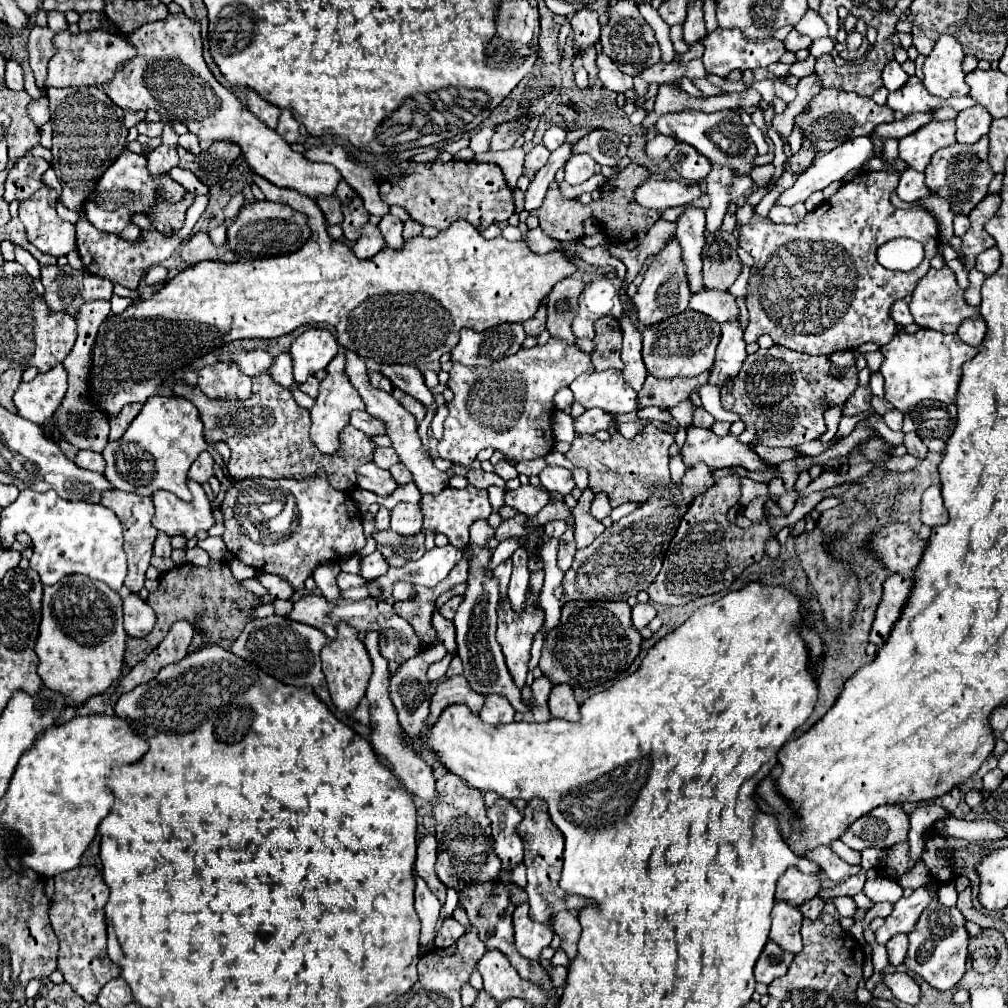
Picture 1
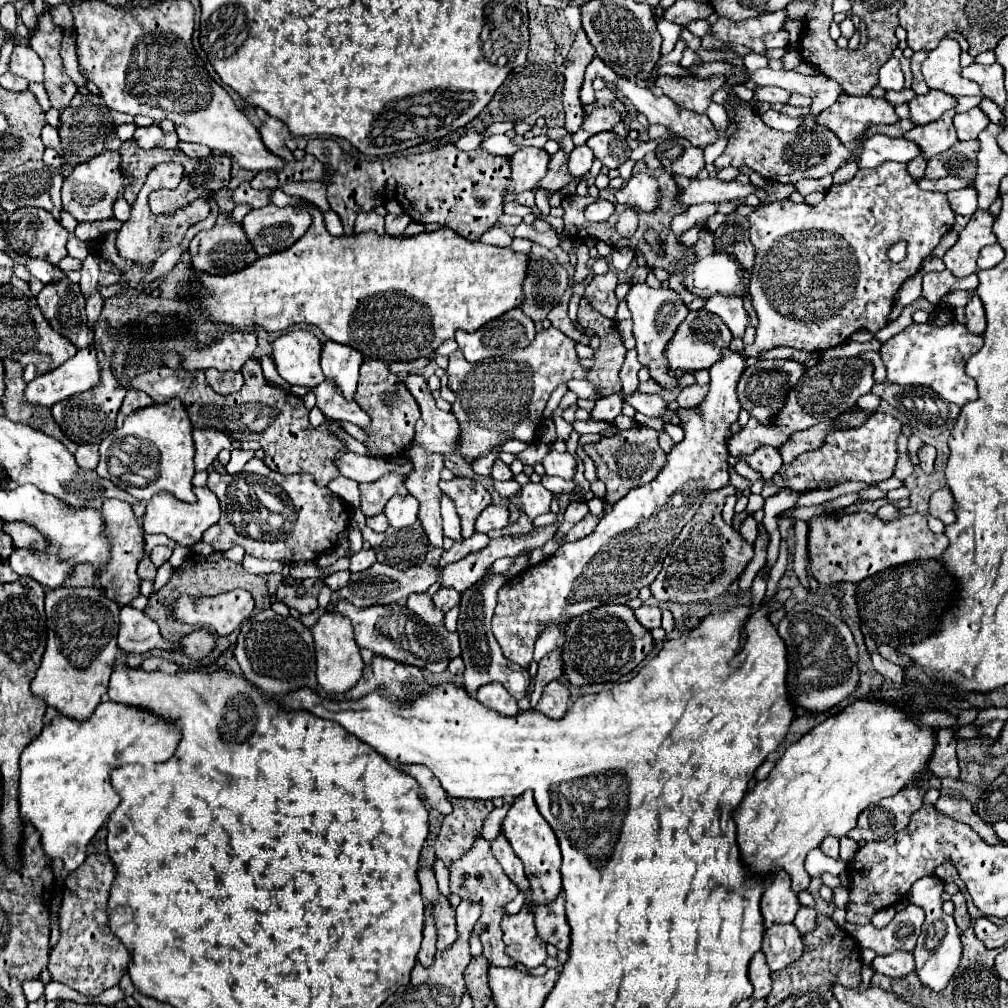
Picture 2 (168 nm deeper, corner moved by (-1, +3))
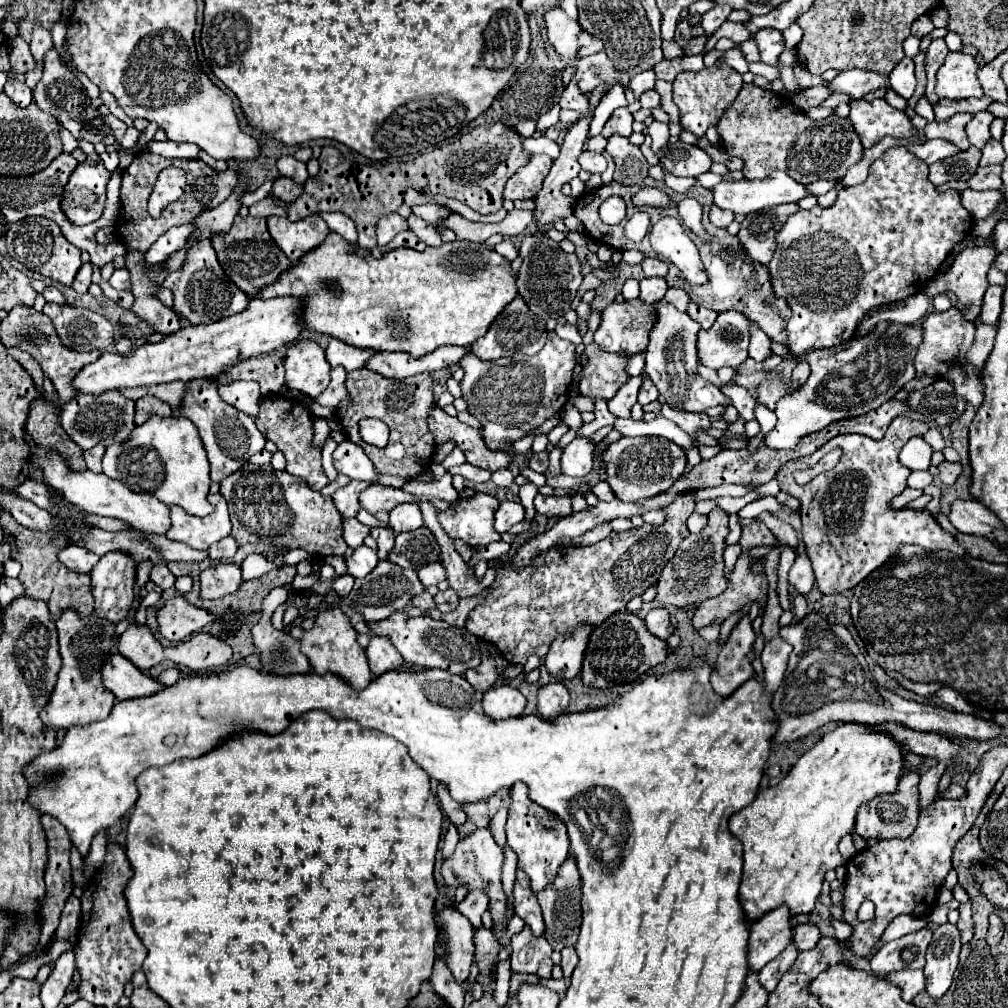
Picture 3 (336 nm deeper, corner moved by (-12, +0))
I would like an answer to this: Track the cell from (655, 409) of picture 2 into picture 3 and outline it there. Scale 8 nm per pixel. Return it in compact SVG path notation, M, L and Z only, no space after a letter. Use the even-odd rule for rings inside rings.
M668 404L662 406L660 414L668 420L672 420L674 424L678 424L684 432L688 434L694 434L696 430L710 430L712 428L712 422L708 418L708 414L690 414L690 412L678 412L678 410L672 410Z

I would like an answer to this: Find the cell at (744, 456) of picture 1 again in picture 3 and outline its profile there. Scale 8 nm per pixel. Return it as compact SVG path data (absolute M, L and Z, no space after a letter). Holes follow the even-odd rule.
M890 322L884 334L866 334L852 338L836 348L822 348L804 356L810 366L808 382L796 392L784 396L776 406L778 424L766 434L768 448L794 448L802 436L826 428L830 422L862 416L894 398L902 386L916 378L914 356L922 340L922 326Z

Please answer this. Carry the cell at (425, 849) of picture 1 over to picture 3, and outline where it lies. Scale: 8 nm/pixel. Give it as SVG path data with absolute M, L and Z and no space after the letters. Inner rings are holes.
M446 908L442 914L436 916L436 920L440 926L444 926L448 968L452 970L458 984L462 984L470 976L470 966L472 966L472 958L474 958L472 924L466 916L462 916L454 908Z

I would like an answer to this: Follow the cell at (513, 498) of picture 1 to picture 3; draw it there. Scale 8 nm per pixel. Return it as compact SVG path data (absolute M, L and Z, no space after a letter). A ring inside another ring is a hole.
M538 494L534 498L534 508L538 514L544 514L546 518L566 518L572 514L572 500Z

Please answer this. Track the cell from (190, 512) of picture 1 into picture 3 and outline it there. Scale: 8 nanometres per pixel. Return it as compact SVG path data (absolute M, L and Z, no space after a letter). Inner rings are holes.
M210 494L210 504L214 506L214 512L204 518L190 516L182 508L172 506L170 508L172 528L166 532L166 538L184 542L194 550L208 550L212 544L226 538L232 528L228 504L220 494Z

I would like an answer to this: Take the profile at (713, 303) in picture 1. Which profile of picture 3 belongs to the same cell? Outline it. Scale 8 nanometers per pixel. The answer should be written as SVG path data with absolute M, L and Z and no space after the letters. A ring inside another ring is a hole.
M752 322L752 338L750 338L748 352L750 352L750 358L754 358L756 362L764 362L774 354L770 348L770 338L754 322Z

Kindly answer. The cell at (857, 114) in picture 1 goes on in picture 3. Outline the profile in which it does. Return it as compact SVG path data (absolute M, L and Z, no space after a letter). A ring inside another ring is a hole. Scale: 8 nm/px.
M854 100L850 104L850 120L864 148L872 148L884 136L912 136L910 118L902 110L892 108L886 100L872 100L872 104L866 100Z

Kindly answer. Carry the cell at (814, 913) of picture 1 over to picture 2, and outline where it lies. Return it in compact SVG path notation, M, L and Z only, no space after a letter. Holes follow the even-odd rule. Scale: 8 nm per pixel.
M801 907L799 909L799 913L797 913L797 917L795 917L795 925L797 925L797 929L799 929L799 933L801 935L805 935L805 933L809 933L809 931L813 931L815 929L815 909L813 907Z

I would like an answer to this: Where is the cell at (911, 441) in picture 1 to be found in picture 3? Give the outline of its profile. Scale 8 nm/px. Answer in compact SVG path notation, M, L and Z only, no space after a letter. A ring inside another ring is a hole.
M942 462L938 466L938 476L944 484L954 484L956 478L960 476L962 472L962 464L952 464L952 462Z

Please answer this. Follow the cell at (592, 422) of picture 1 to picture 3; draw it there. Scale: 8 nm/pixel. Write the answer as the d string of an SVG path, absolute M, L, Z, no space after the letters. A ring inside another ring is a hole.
M636 376L636 378L626 380L626 384L608 402L610 412L616 414L618 418L630 418L630 408L636 404L636 396L638 396L642 382L644 382L644 376Z

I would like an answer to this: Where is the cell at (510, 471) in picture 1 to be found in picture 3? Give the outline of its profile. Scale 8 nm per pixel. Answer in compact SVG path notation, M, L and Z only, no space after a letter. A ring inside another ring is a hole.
M502 468L502 470L496 470L490 480L492 480L496 486L510 486L510 484L514 482L514 476L512 476L512 472L510 472L508 468Z

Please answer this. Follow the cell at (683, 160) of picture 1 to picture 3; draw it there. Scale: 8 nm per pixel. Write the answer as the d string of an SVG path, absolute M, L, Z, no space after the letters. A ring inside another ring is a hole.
M676 142L660 150L660 164L666 168L666 172L674 176L694 176L696 178L710 170L712 158L696 146Z

